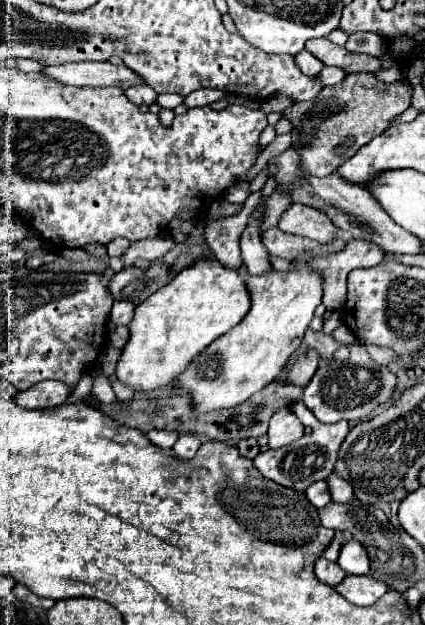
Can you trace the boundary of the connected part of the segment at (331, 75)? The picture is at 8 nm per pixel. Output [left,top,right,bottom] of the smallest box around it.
[317,66,347,86]

